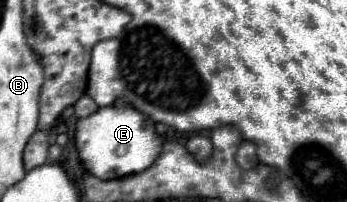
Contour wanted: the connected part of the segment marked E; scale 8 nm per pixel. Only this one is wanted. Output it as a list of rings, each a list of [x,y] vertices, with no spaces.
[[[123,100],[115,102],[115,106],[99,108],[95,114],[77,120],[75,124],[75,144],[83,168],[97,178],[119,178],[119,174],[137,174],[155,162],[159,156],[161,144],[155,134],[155,124],[149,122],[145,114],[139,110],[131,110]]]

